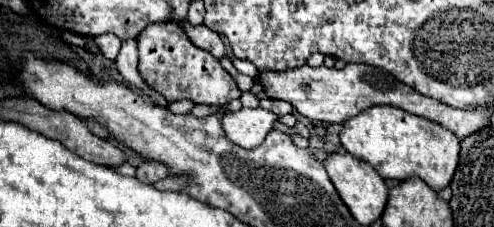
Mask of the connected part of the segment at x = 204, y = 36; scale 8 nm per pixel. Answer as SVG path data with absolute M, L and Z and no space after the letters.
M185 22L183 30L185 30L185 34L189 36L189 40L191 40L195 46L211 52L217 60L223 58L223 56L227 56L227 48L225 48L223 38L221 38L217 32L209 30L207 26L191 26L189 22Z

